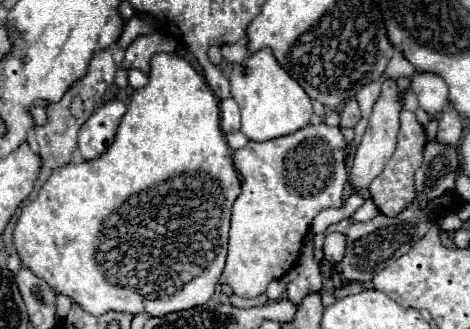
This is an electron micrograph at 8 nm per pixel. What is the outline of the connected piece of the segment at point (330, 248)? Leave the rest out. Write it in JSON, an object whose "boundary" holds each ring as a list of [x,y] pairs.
{"boundary":[[[331,232],[325,236],[325,246],[323,246],[323,252],[325,252],[325,260],[329,264],[337,264],[343,260],[343,254],[345,254],[345,234],[343,232]]]}

